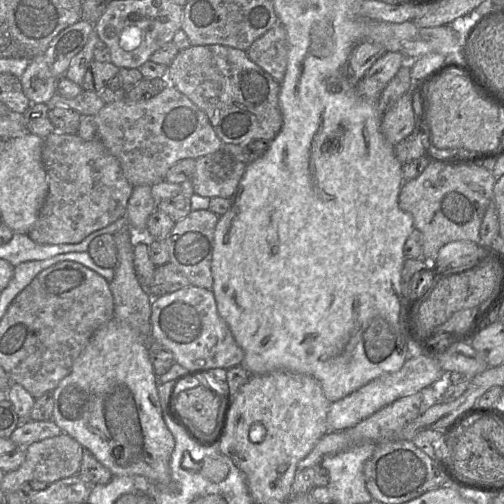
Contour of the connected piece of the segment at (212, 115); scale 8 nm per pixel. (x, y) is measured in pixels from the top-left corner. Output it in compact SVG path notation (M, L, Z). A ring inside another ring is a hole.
M218 44L179 50L167 67L166 79L206 114L223 144L246 146L255 140L272 141L282 128L283 118L278 101L280 84L255 64L243 50Z

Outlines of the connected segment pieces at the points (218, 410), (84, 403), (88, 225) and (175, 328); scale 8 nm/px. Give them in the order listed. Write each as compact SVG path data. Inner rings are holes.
M200 385L175 395L174 404L185 423L204 442L209 442L222 421L221 394Z
M115 318L99 327L74 361L70 373L52 391L52 421L62 433L90 451L114 476L144 476L159 487L166 487L171 482L170 459L175 439L162 416L158 376L149 359L148 345L147 337Z
M54 131L44 138L42 161L47 174L48 193L28 236L38 244L74 244L127 214L133 186L126 179L119 161L100 139L86 141L77 134Z
M189 285L159 297L153 297L151 305L151 338L166 346L174 356L175 363L188 370L225 368L242 365L244 352L237 344L229 326L220 317L214 293L211 289Z

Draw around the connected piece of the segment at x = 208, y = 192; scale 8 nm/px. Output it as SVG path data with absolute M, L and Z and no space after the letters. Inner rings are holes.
M222 149L195 161L195 171L190 179L193 194L208 198L234 196L247 164Z

